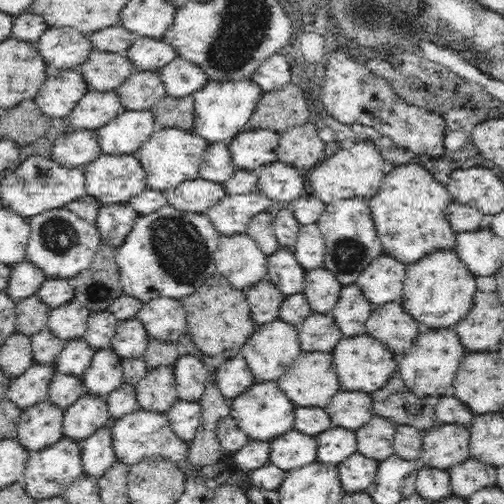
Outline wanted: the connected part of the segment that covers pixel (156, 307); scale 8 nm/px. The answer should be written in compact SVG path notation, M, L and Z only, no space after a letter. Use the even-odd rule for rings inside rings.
M152 299L142 305L135 316L146 331L149 340L176 345L187 332L186 312L180 299Z

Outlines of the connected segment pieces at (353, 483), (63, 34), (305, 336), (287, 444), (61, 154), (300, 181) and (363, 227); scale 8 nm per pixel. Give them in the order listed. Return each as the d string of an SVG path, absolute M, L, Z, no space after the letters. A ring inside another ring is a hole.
M356 452L336 466L344 494L364 492L376 476L379 462L368 459Z
M47 28L33 45L49 71L68 71L83 63L94 49L82 34L70 28Z
M332 313L312 314L297 327L299 352L302 353L332 352L341 337Z
M292 428L268 441L268 462L280 470L290 471L317 461L316 439Z
M65 128L64 132L53 138L53 144L50 158L59 167L83 169L101 156L96 131Z
M274 161L260 168L256 190L272 202L295 201L304 192L304 179L292 165Z
M347 198L327 204L316 223L326 245L323 267L336 277L342 287L355 284L364 268L382 257L382 246L378 238L374 238L376 234L370 220L370 205L366 200Z

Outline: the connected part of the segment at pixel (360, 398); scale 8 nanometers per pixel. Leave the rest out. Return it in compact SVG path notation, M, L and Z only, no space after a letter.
M338 391L325 406L332 426L356 432L370 422L372 397L362 391Z

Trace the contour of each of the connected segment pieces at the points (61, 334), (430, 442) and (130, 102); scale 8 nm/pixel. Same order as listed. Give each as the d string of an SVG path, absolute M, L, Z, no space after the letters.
M70 300L58 308L51 309L47 325L54 336L65 342L80 339L86 332L91 313L74 300Z
M460 425L434 426L422 433L420 454L421 467L447 471L450 467L470 459L469 429Z
M135 72L115 89L122 110L150 111L165 95L159 76L152 72Z

